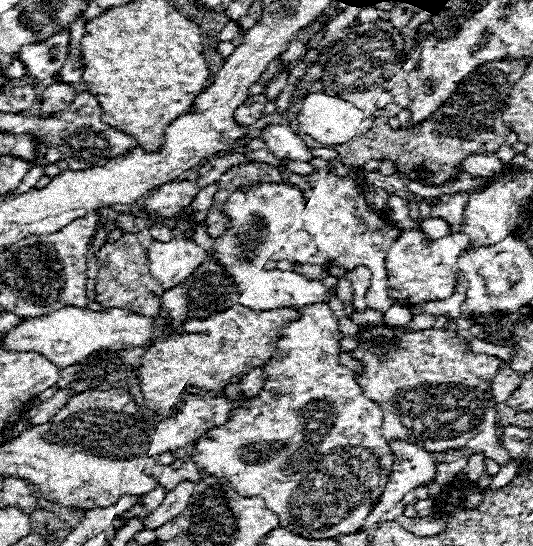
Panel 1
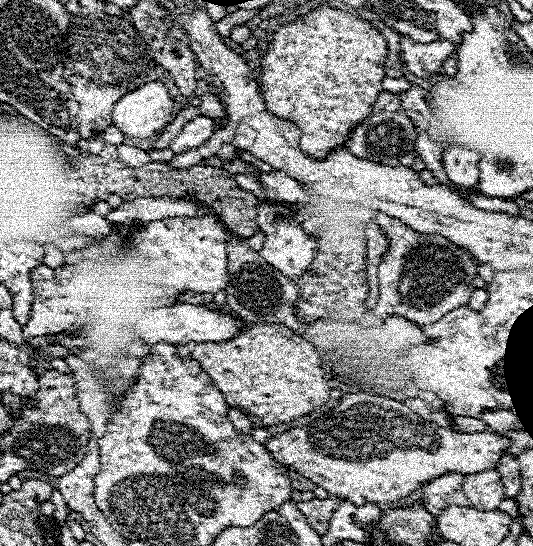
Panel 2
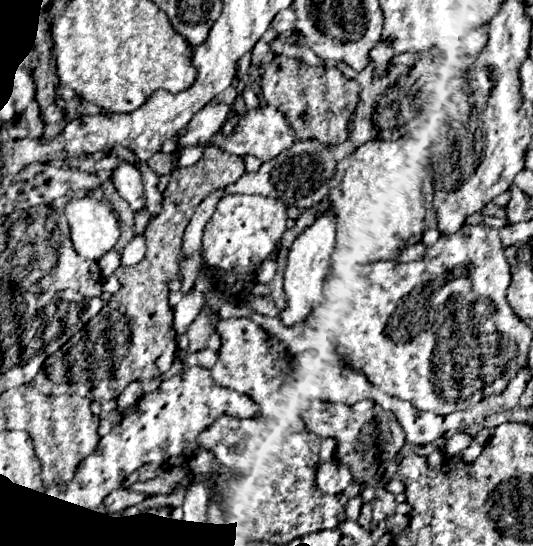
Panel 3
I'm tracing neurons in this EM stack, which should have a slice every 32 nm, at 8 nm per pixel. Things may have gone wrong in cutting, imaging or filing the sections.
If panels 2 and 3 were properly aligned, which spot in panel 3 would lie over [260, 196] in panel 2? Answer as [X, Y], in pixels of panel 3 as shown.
[211, 144]

